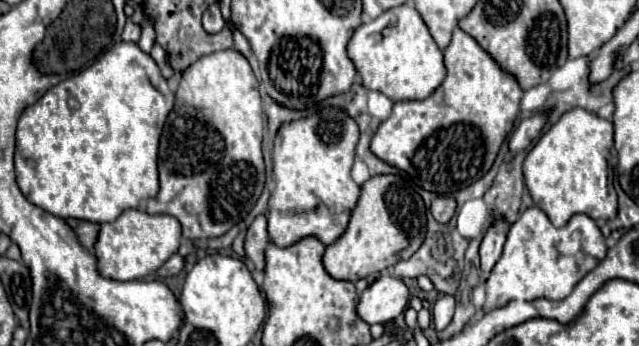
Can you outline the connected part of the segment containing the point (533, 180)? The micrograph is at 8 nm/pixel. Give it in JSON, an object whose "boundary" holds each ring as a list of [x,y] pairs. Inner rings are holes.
{"boundary":[[[574,108],[560,116],[556,124],[550,126],[548,132],[540,136],[540,140],[534,144],[534,148],[528,152],[524,160],[524,182],[530,190],[530,196],[538,208],[546,212],[550,222],[554,226],[564,226],[572,214],[586,214],[594,220],[604,218],[616,218],[618,202],[616,202],[616,190],[608,182],[608,152],[614,144],[614,128],[610,120],[604,120],[588,110]]]}

